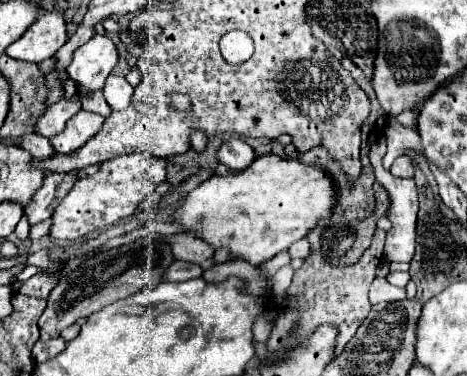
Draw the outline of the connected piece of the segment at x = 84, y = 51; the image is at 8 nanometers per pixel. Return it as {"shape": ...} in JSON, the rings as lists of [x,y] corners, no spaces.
{"shape":[[[95,34],[87,44],[75,50],[73,62],[67,68],[69,78],[83,84],[87,90],[99,90],[113,66],[119,62],[115,44],[107,36]]]}

